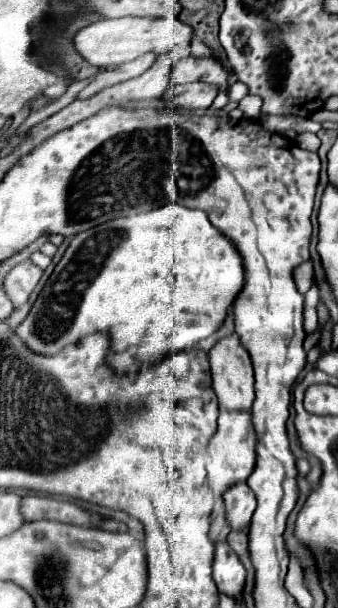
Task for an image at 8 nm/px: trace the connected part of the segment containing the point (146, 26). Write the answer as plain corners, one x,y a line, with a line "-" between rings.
175,16
169,18
101,18
85,28
81,28
75,38
73,46
75,50
87,58
89,64
99,66
99,68
109,68
109,66
121,66
125,62
131,62
139,58
145,52
155,52
155,54
173,54
175,58
183,58
187,54
187,46
193,38
193,28
179,22

